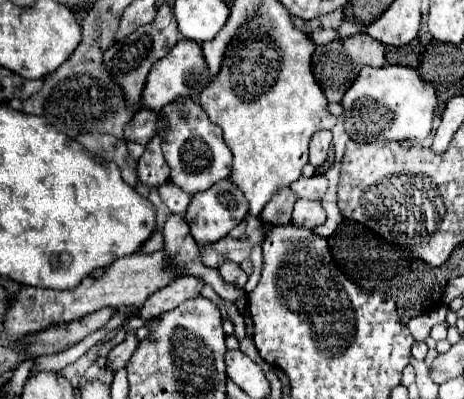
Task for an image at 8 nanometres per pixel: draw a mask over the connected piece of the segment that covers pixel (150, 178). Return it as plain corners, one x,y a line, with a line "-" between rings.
154,136
138,162
138,180
148,186
162,186
170,176
170,166
166,164
160,148
160,136

